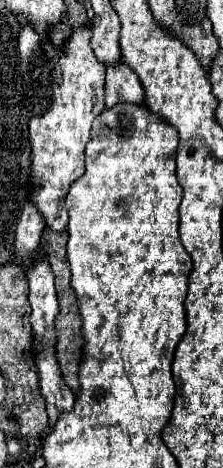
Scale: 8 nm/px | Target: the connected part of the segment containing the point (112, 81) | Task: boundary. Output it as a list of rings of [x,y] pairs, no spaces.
[[[121,59],[117,65],[107,65],[107,85],[105,85],[105,105],[113,107],[119,101],[143,103],[143,87],[137,73]]]

